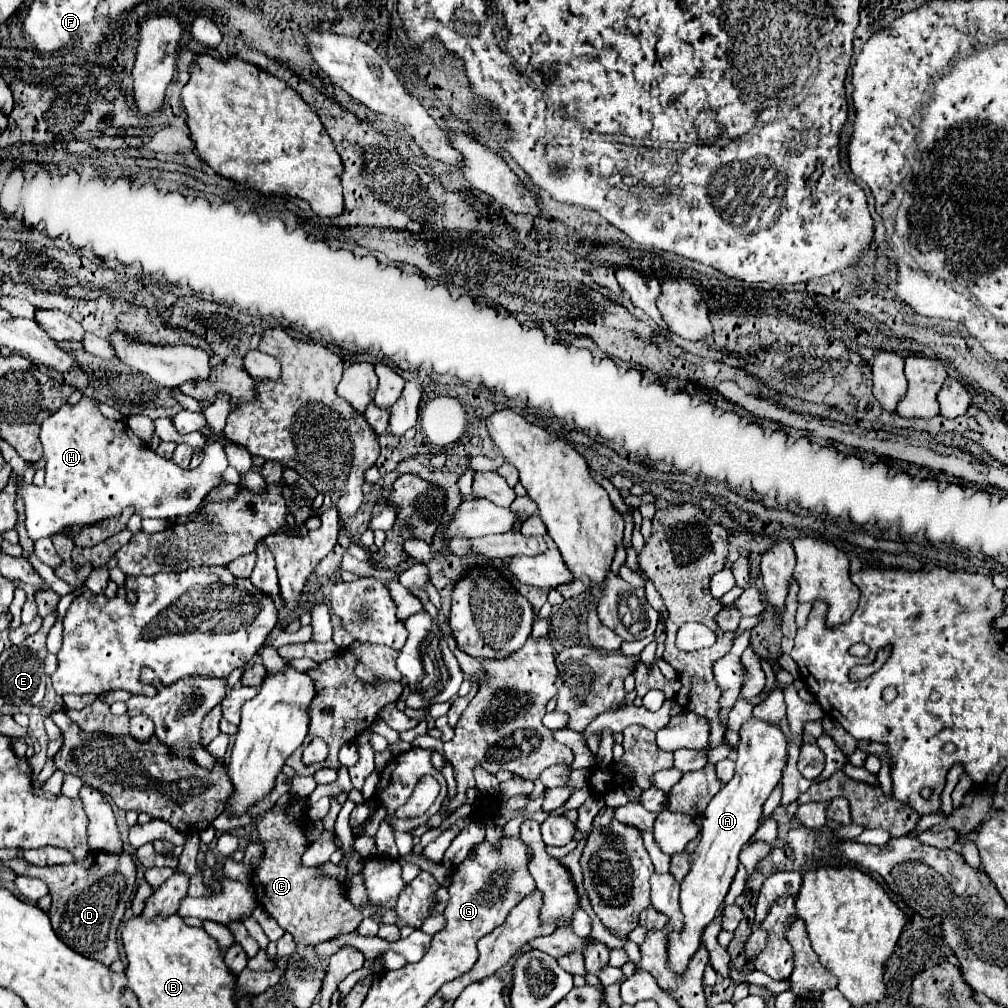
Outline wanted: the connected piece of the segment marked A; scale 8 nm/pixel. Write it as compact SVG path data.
M749 719L741 731L741 745L737 749L737 761L735 761L735 775L723 787L713 801L707 805L701 829L703 839L697 845L695 853L691 855L691 871L681 883L681 897L679 905L685 915L685 927L679 933L669 935L669 965L675 973L685 971L691 955L697 951L701 943L701 931L717 917L719 905L723 903L729 885L737 873L739 867L739 853L745 843L755 835L763 803L771 795L771 791L777 787L783 775L783 767L787 763L787 741L779 727L773 727L771 723Z

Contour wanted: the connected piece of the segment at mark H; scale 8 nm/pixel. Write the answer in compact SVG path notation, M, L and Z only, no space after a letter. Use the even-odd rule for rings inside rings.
M89 395L49 415L41 425L41 435L47 461L45 485L35 487L21 483L13 473L15 485L21 487L25 499L25 527L33 541L51 537L73 525L87 527L111 519L121 515L127 507L133 507L141 519L191 519L199 513L211 489L223 483L223 473L227 469L227 455L219 443L205 449L199 467L181 469L173 461L151 451L125 423L101 415L99 401ZM177 489L181 491L179 495L169 495L169 491Z

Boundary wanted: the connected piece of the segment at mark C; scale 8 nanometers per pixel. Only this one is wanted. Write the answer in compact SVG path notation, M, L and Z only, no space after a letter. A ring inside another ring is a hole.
M267 811L257 819L257 829L265 845L265 859L253 871L255 895L279 927L295 937L297 945L323 943L343 933L353 933L365 917L373 915L373 907L365 907L363 911L355 909L343 895L337 879L319 877L317 869L301 865L301 855L309 847L309 841L303 835L301 823L295 823L285 811Z

